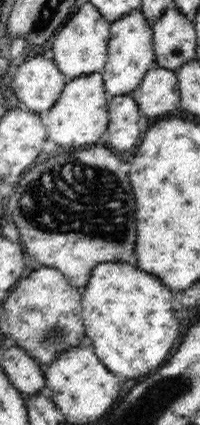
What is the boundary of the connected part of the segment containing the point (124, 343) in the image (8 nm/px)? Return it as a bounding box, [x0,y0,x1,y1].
[82,262,181,378]

